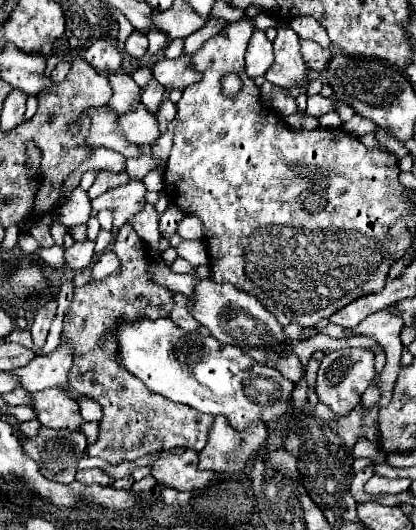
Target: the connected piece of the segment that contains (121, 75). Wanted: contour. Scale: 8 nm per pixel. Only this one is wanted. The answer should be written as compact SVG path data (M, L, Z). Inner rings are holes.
M114 72L108 78L114 90L114 98L110 100L108 106L120 114L130 112L134 102L140 102L140 86L132 80L132 74L128 72Z

